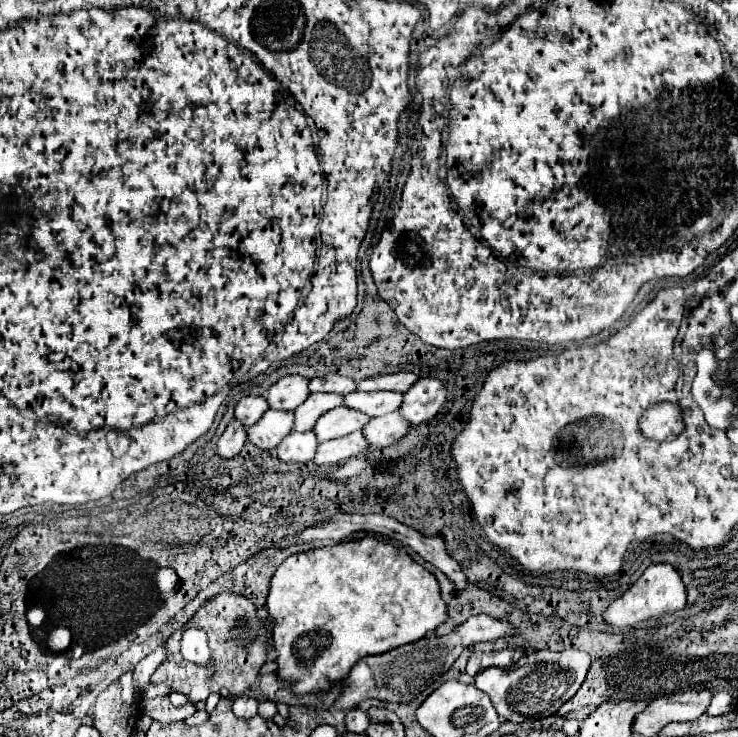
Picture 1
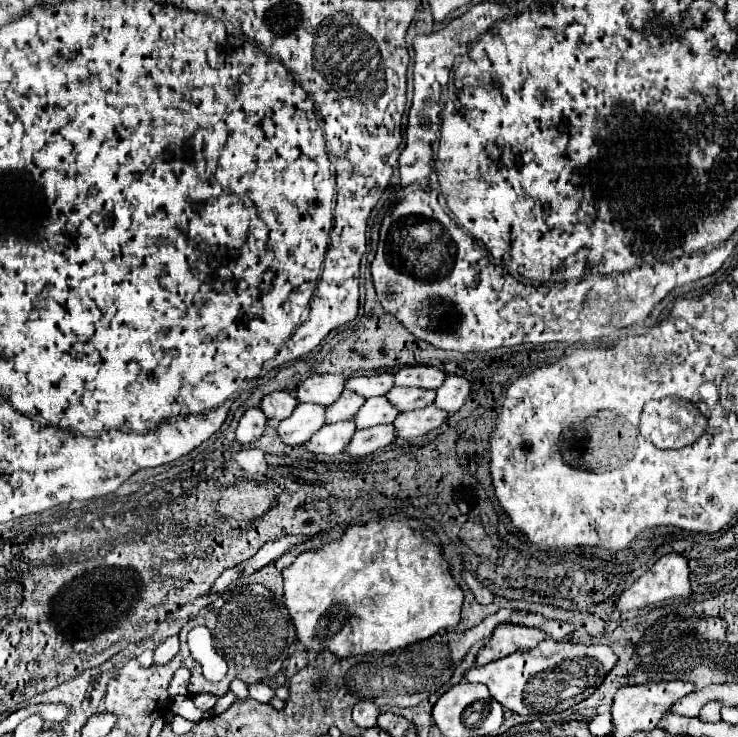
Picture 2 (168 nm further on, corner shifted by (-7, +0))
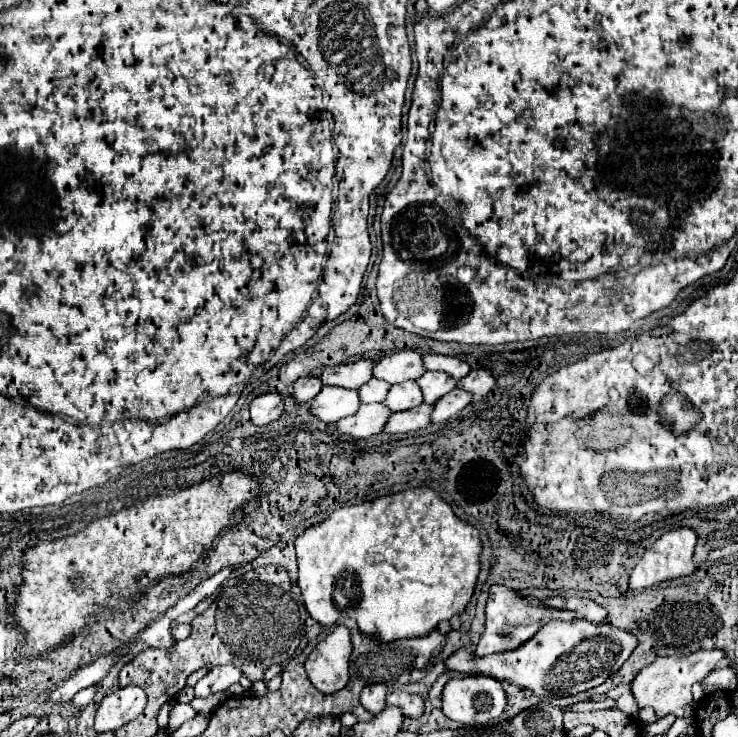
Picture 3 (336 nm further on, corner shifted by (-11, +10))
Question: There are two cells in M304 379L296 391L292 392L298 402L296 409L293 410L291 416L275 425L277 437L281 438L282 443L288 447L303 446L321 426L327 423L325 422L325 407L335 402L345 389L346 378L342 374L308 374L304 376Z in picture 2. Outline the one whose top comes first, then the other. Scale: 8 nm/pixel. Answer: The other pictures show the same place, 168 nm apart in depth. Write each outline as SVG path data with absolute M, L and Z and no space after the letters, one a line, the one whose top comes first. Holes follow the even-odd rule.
M308 374L304 376L304 379L303 383L296 388L296 391L292 392L298 403L314 403L326 407L335 402L345 389L346 378L342 374Z
M298 403L292 415L277 422L277 437L288 447L303 446L313 434L324 426L325 406L314 403Z

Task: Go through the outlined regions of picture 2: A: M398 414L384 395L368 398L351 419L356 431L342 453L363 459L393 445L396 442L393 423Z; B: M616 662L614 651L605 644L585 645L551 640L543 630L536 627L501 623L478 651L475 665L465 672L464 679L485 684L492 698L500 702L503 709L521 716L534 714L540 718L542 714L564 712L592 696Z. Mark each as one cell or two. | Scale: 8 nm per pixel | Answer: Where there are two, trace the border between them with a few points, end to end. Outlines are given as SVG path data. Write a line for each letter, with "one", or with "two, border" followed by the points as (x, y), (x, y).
A: two, border (392, 424), (379, 424), (363, 429), (360, 428), (356, 431)
B: two, border (548, 638), (544, 638), (530, 649), (520, 649), (489, 661), (484, 665), (475, 665)

